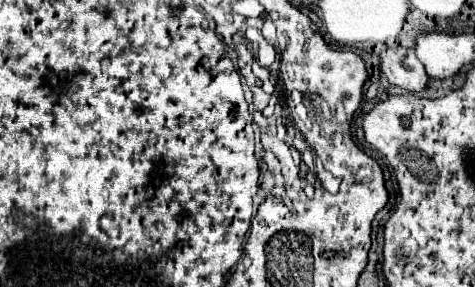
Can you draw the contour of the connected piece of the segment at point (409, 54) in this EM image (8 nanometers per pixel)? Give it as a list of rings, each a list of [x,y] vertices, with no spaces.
[[[406,47],[386,49],[386,53],[380,57],[380,71],[392,85],[412,93],[424,91],[428,83],[428,75],[422,63],[416,59],[416,53]]]

